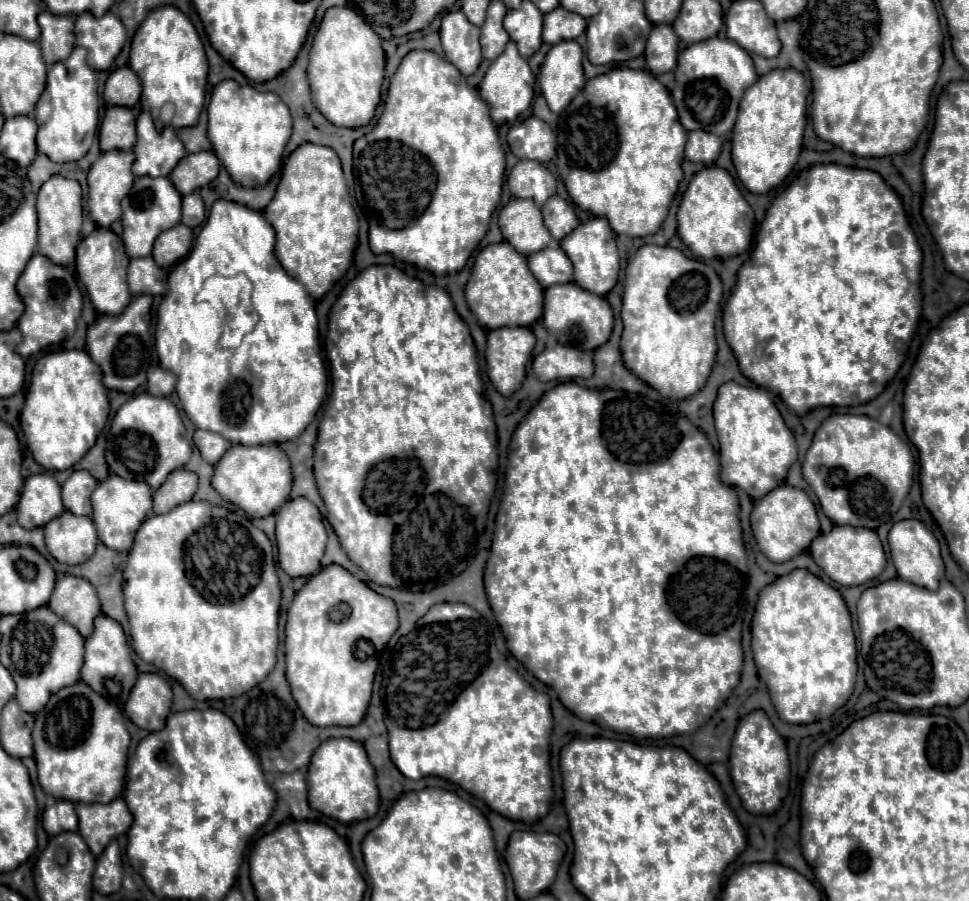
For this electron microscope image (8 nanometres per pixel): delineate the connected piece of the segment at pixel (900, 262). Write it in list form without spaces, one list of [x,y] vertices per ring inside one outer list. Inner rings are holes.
[[[812,165],[810,169],[802,171],[784,193],[780,193],[772,205],[766,211],[764,221],[758,227],[756,233],[756,247],[754,257],[740,267],[736,285],[732,289],[732,295],[724,307],[724,335],[728,345],[732,347],[740,371],[752,379],[756,385],[766,387],[768,391],[782,397],[782,401],[798,415],[810,411],[816,407],[816,393],[824,393],[824,407],[836,405],[836,407],[848,407],[848,405],[860,405],[876,395],[880,395],[886,387],[886,383],[896,375],[902,361],[906,359],[906,347],[908,341],[916,329],[918,315],[922,311],[922,293],[920,293],[920,265],[922,265],[922,251],[918,247],[914,231],[908,227],[904,207],[894,193],[890,185],[880,177],[876,171],[868,169],[854,169],[844,165]]]

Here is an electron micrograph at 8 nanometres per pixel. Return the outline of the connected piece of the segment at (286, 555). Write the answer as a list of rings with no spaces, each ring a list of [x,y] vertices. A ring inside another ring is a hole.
[[[306,497],[286,501],[276,513],[276,547],[278,565],[290,577],[310,577],[320,571],[320,559],[326,549],[326,529],[320,511]]]

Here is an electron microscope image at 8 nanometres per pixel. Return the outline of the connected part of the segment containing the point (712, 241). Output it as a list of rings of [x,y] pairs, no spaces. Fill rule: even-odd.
[[[716,165],[698,171],[682,195],[678,213],[678,235],[684,245],[702,259],[728,259],[752,247],[755,231],[754,211],[742,197],[734,179],[726,169]]]

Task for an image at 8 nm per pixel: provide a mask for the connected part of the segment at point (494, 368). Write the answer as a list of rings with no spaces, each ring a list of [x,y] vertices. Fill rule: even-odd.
[[[508,327],[488,331],[486,369],[498,393],[512,395],[520,387],[534,345],[536,339],[530,327]]]

